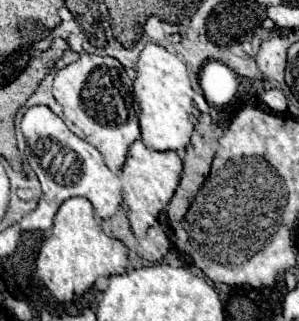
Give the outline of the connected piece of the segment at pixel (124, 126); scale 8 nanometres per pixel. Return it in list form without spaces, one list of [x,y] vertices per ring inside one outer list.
[[[80,55],[76,63],[66,65],[54,77],[54,97],[64,107],[64,123],[80,139],[94,145],[110,171],[118,173],[126,161],[128,147],[140,139],[138,117],[132,105],[132,81],[120,61],[112,57]]]

